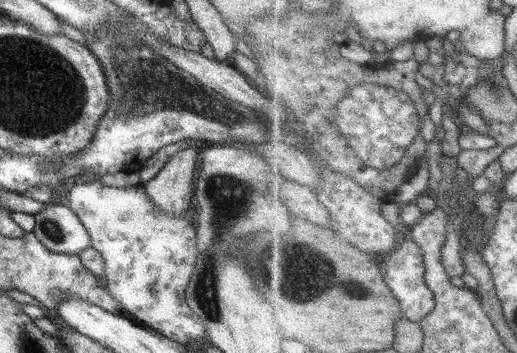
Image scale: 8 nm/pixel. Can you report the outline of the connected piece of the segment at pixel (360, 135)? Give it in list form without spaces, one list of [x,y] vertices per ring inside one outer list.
[[[364,83],[354,86],[350,94],[338,102],[336,127],[346,135],[358,157],[370,168],[392,169],[406,157],[408,149],[420,136],[422,116],[412,96],[400,88]]]

